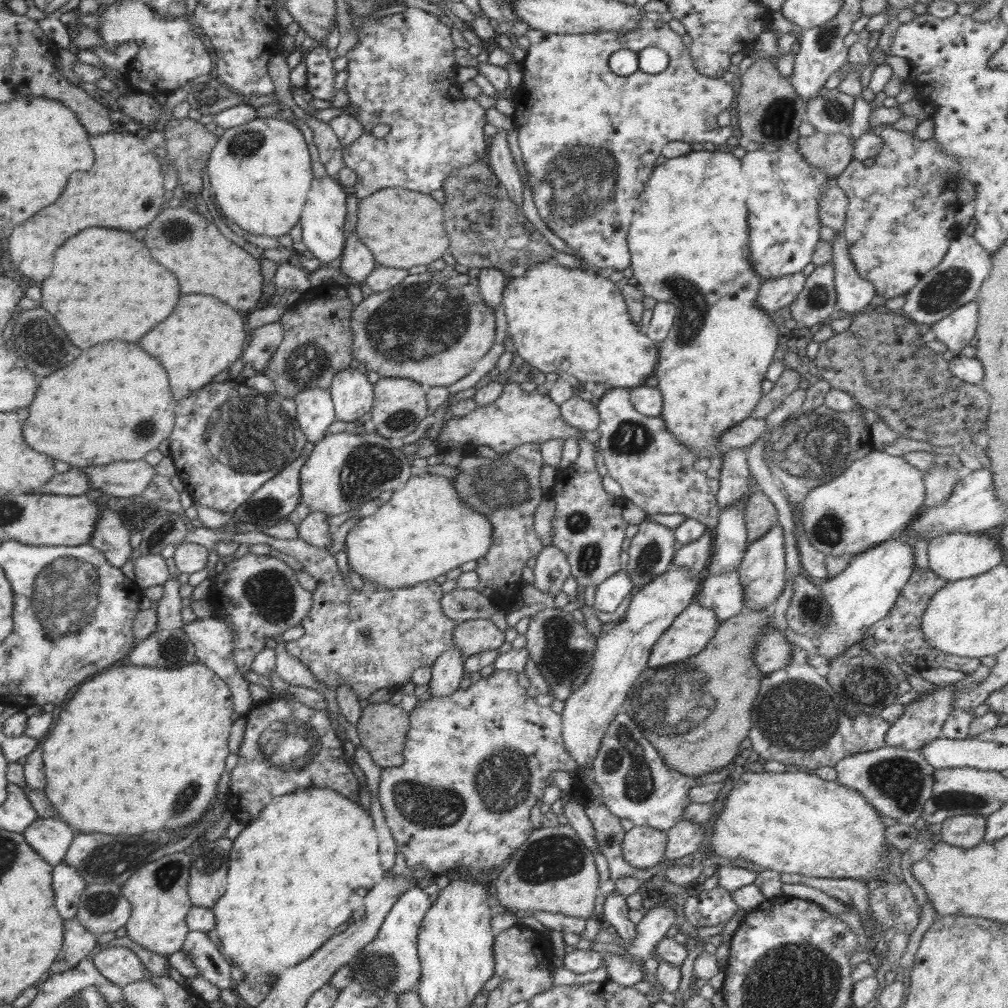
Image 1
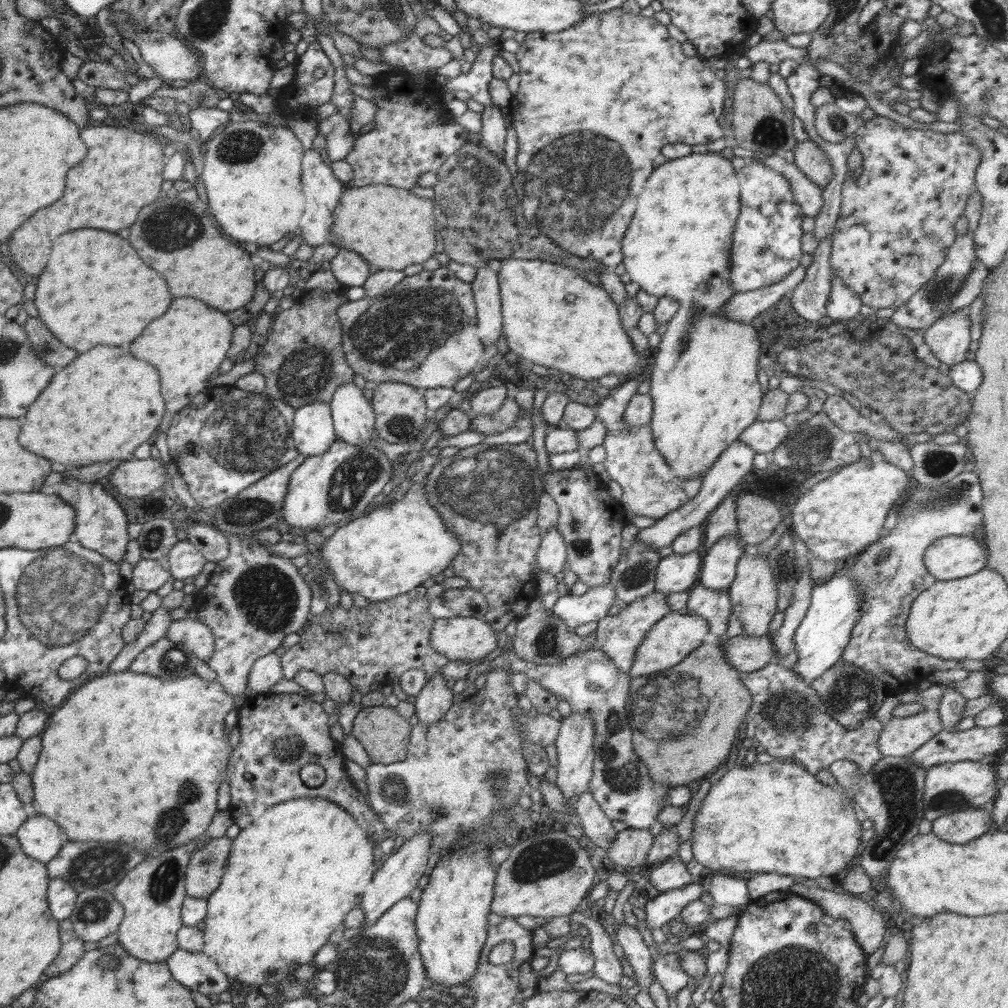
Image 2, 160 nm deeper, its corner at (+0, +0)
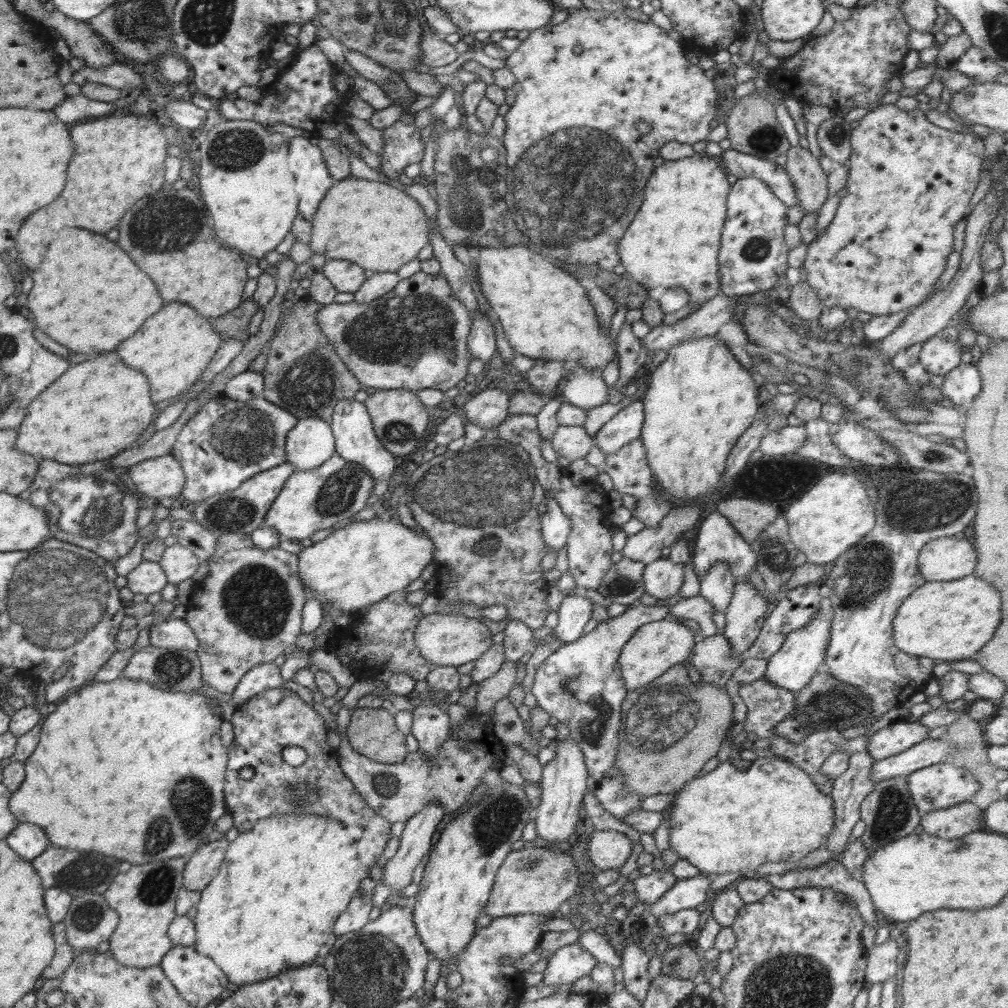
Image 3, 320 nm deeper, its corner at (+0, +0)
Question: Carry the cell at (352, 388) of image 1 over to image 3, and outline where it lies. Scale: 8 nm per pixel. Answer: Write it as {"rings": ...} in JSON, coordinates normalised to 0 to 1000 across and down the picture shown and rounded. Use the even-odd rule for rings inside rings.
{"rings":[[[351,394],[336,397],[330,407],[327,420],[332,435],[332,448],[341,456],[360,462],[371,477],[387,473],[391,469],[393,452],[377,440],[361,399],[353,398]]]}

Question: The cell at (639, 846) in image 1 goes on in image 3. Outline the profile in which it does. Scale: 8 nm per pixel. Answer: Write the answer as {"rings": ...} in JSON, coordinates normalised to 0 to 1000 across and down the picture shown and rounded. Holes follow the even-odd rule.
{"rings":[[[609,822],[590,823],[581,832],[582,846],[590,861],[614,862],[627,847],[627,834]]]}

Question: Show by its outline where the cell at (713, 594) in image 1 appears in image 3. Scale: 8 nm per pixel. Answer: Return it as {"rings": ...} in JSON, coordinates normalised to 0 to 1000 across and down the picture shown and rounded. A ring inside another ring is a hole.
{"rings":[[[696,590],[682,592],[672,597],[662,611],[667,616],[687,619],[692,632],[703,632],[710,629],[710,620],[706,614],[709,603]]]}

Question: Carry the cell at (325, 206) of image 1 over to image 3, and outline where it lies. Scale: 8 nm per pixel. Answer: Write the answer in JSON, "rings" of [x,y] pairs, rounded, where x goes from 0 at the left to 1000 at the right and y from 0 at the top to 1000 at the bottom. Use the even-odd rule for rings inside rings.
{"rings":[[[299,135],[286,139],[285,166],[293,177],[297,212],[310,220],[319,196],[333,181],[325,171],[318,147]]]}

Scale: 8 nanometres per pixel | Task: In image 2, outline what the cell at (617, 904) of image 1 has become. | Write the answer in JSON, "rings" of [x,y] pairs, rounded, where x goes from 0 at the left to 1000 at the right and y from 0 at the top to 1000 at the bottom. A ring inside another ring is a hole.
{"rings":[[[617,916],[613,918],[612,930],[613,937],[619,941],[619,949],[627,958],[629,966],[631,982],[642,981],[647,974],[647,948],[643,938],[639,936],[633,922]]]}

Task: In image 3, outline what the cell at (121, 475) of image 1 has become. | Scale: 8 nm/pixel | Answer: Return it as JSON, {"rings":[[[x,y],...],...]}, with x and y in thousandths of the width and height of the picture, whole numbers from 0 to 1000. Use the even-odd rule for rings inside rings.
{"rings":[[[170,450],[142,456],[122,468],[130,484],[144,498],[178,492],[184,481],[184,471],[177,456]]]}

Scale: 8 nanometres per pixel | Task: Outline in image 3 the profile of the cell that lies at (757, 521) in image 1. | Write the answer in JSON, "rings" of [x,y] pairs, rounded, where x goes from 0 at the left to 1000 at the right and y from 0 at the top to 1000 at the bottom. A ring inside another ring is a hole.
{"rings":[[[724,494],[714,498],[708,506],[719,512],[724,520],[745,539],[775,508],[765,500],[742,494]]]}

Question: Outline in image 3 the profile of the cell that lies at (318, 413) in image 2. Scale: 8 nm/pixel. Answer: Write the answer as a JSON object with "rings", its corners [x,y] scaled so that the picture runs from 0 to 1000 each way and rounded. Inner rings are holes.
{"rings":[[[300,415],[286,428],[284,459],[296,467],[310,467],[332,449],[332,435],[328,420],[318,415]]]}

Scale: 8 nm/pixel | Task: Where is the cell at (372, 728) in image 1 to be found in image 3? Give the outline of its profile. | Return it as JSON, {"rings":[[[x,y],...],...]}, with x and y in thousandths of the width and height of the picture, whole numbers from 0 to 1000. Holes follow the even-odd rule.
{"rings":[[[353,701],[343,731],[352,746],[371,756],[397,757],[405,749],[403,730],[395,724],[389,705],[379,701]]]}

